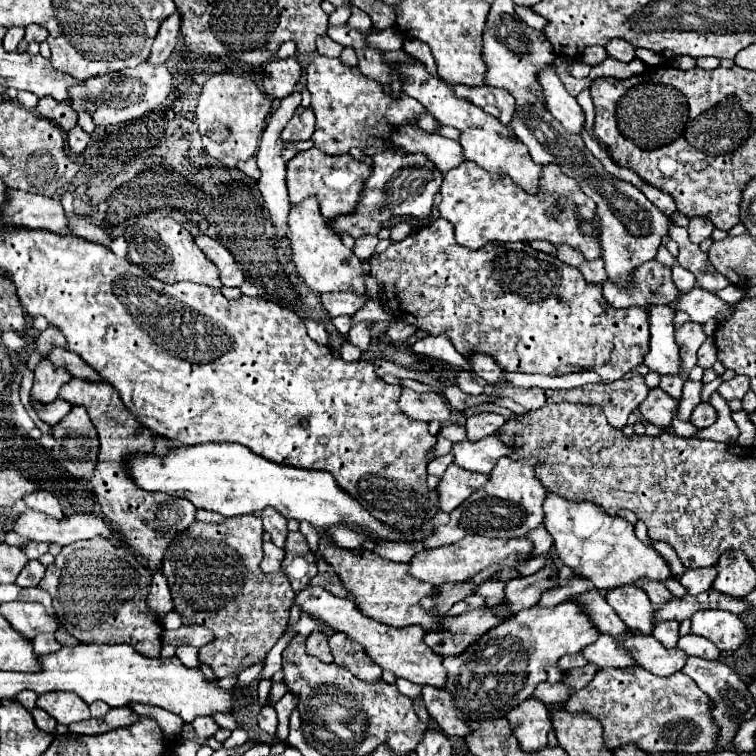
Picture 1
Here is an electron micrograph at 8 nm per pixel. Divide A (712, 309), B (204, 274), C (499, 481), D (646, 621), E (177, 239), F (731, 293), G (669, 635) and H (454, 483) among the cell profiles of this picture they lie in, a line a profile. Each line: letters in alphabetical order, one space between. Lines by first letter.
A
B E
C
D
F
G
H

